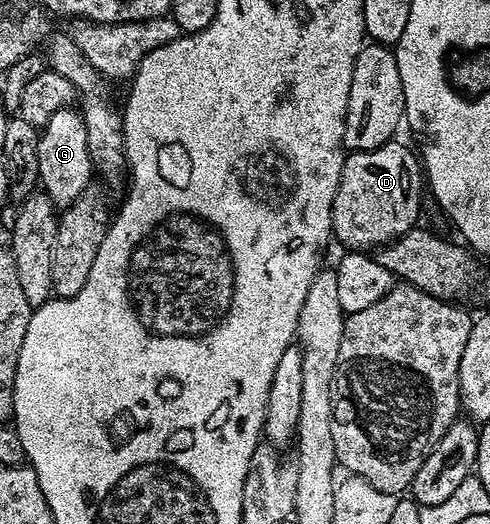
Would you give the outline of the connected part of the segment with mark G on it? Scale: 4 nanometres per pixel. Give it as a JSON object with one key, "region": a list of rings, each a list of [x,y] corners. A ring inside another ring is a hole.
{"region":[[[66,105],[46,121],[38,137],[38,177],[49,200],[64,209],[73,204],[83,192],[90,190],[89,178],[94,178],[93,162],[87,149],[87,129],[80,110]]]}

